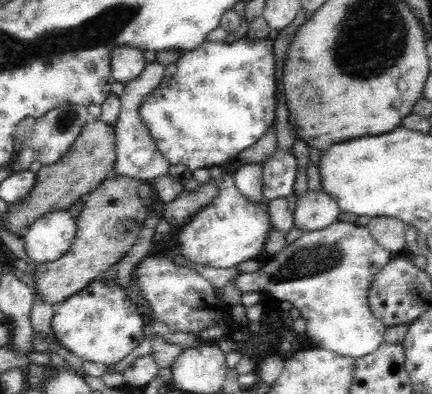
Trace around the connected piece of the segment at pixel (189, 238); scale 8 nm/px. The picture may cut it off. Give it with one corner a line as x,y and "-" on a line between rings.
211,167
209,171
210,178
215,179
220,187
214,202
193,214
187,224
172,230
156,252
159,256
170,258
169,254
173,250
175,256
212,268
236,268
247,260
267,260
265,243
273,227
268,204
248,200
237,189
234,175
225,173
222,167

